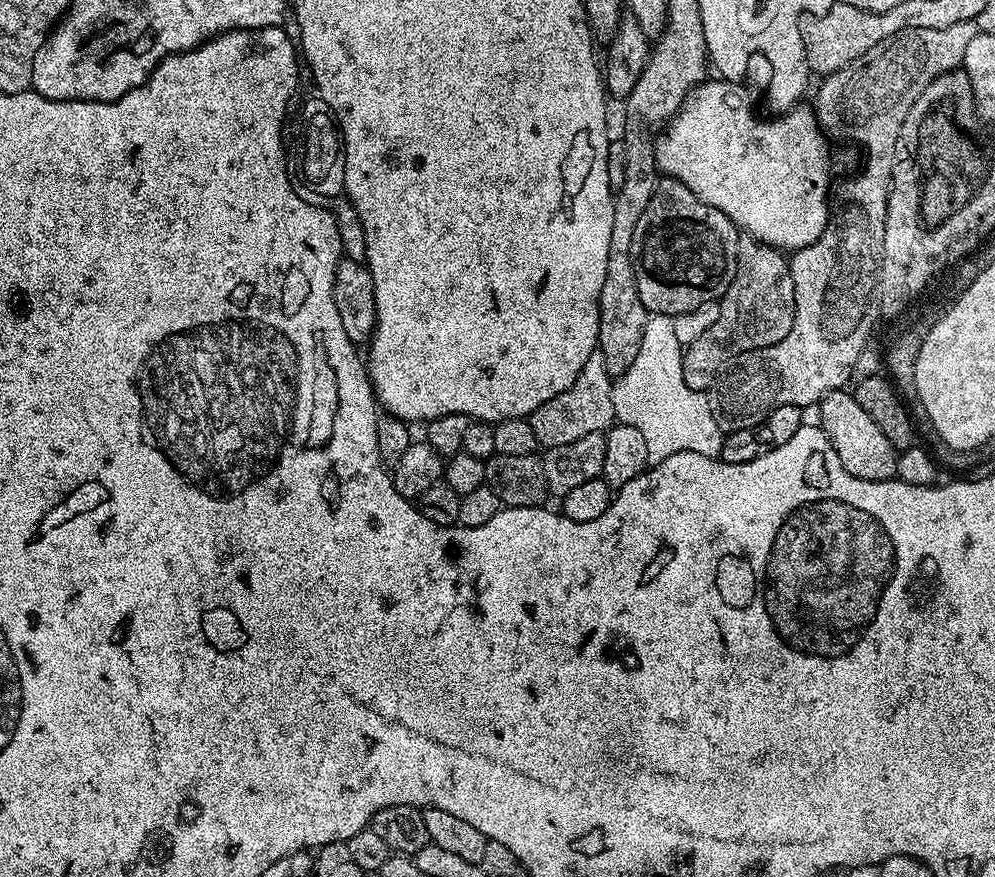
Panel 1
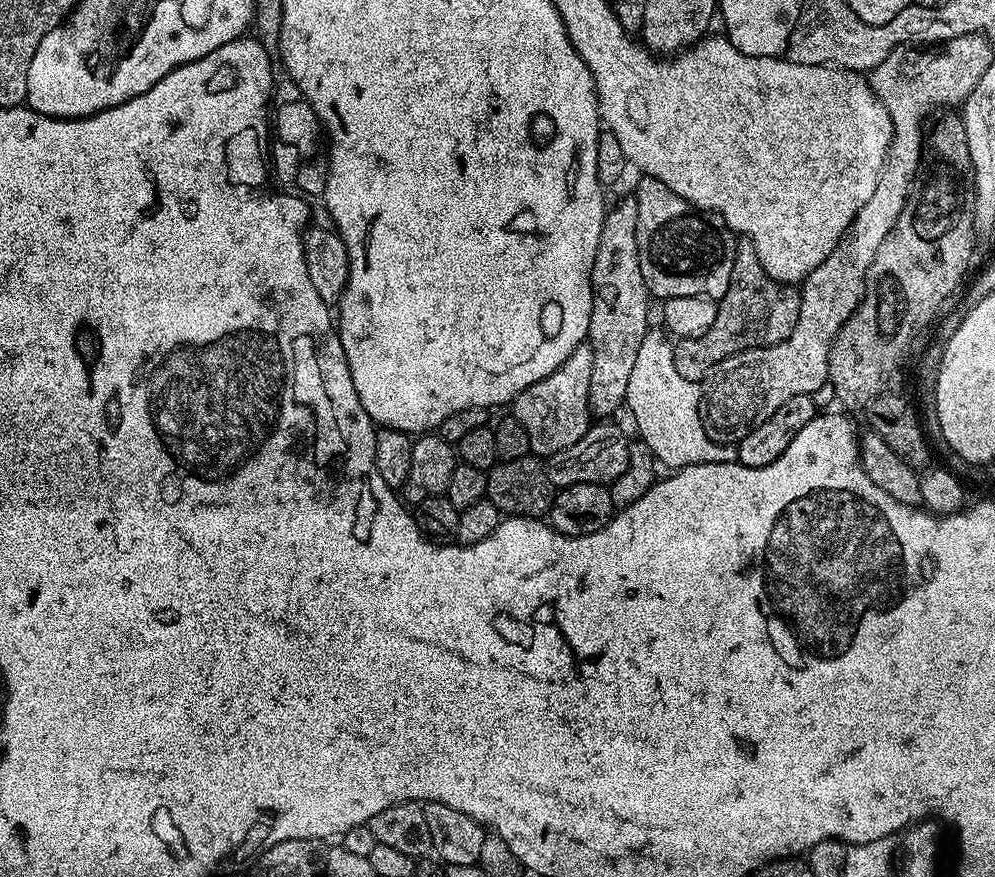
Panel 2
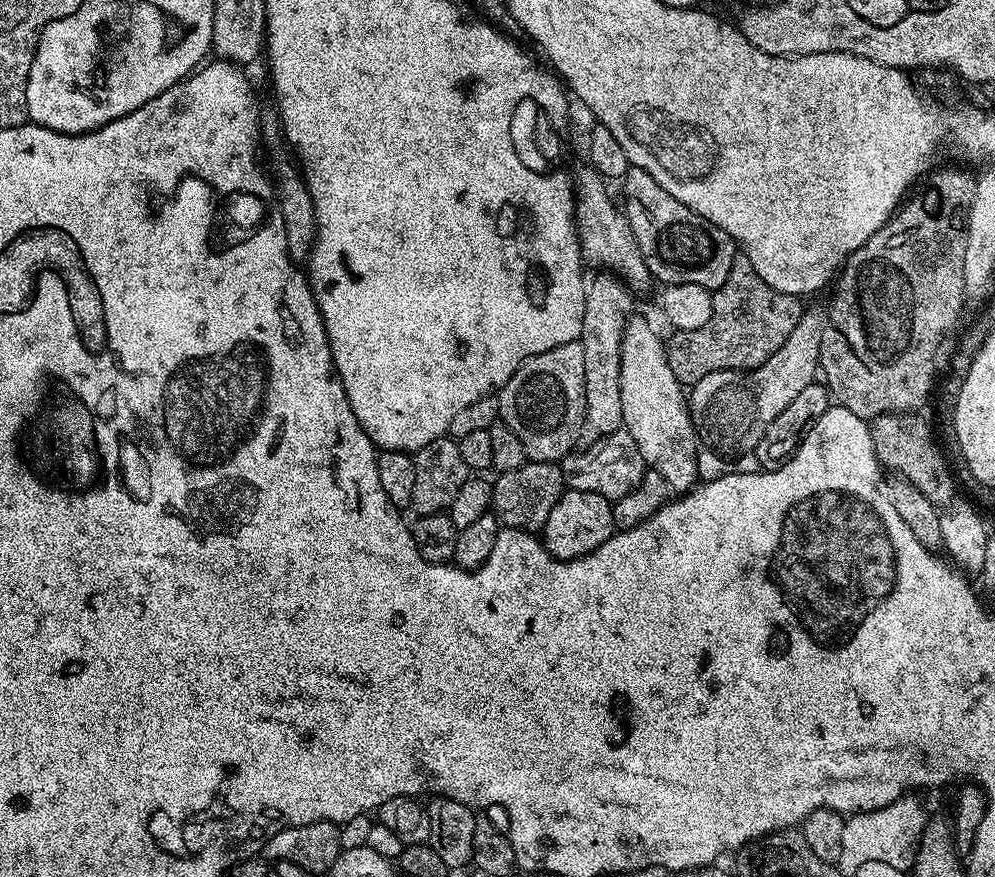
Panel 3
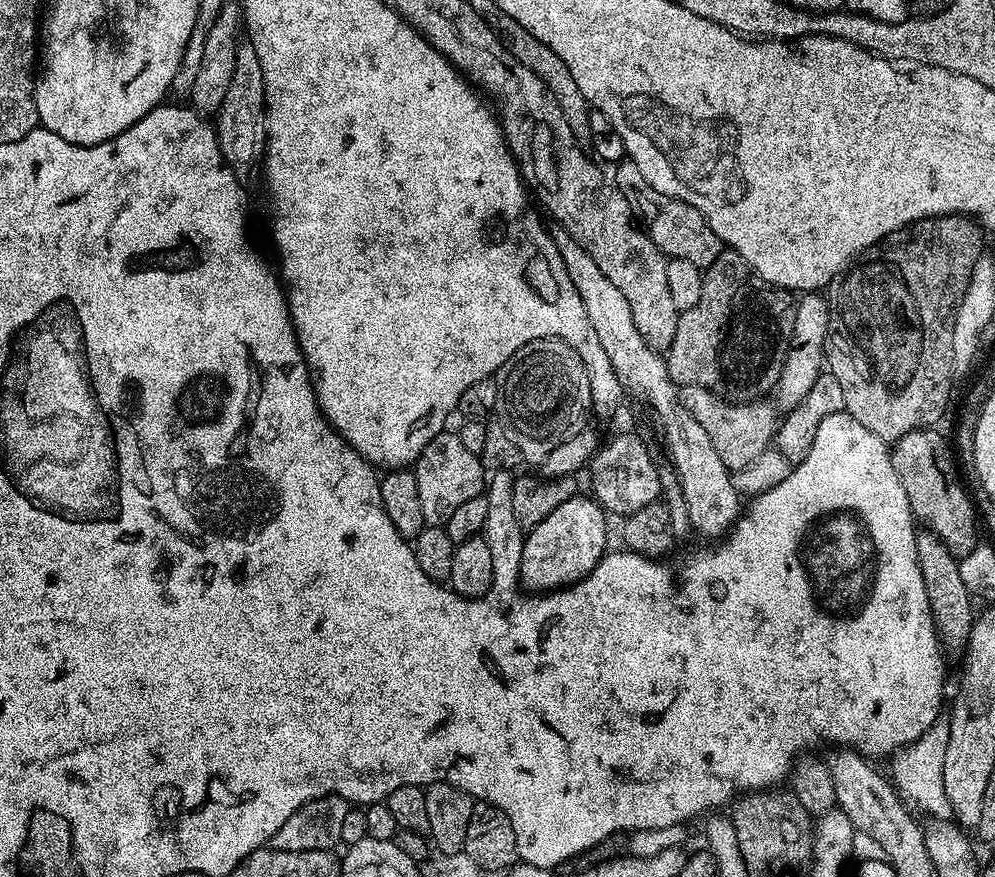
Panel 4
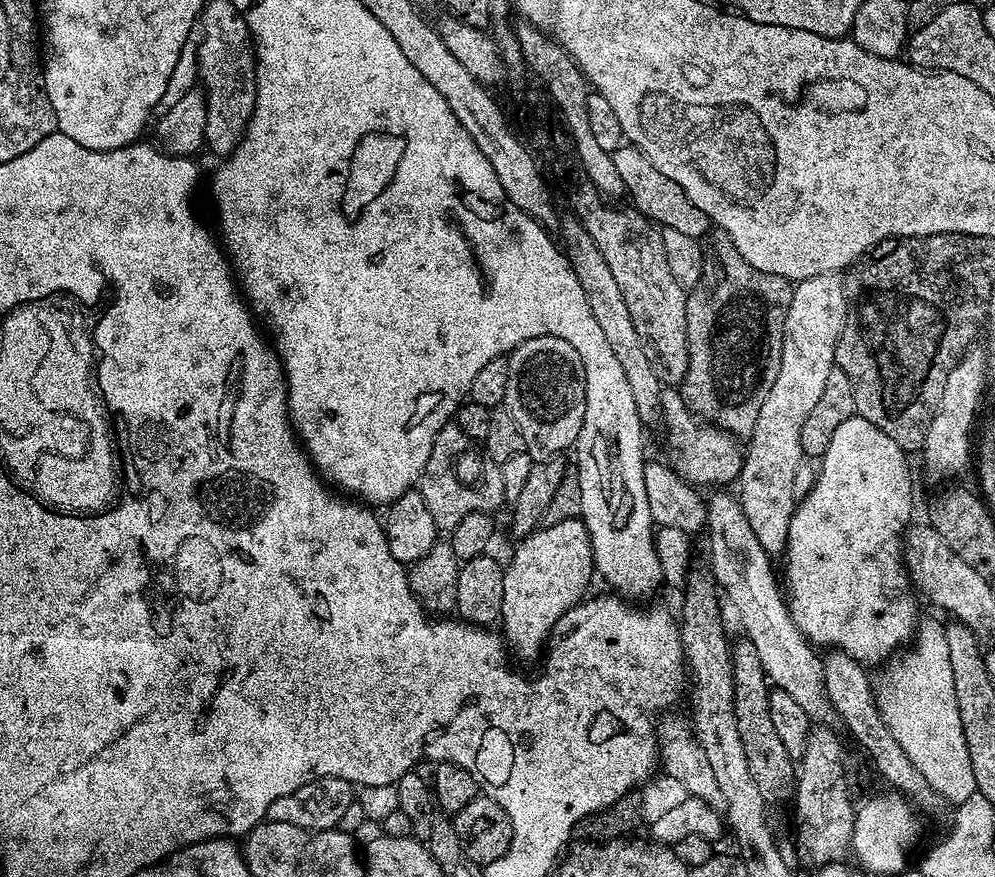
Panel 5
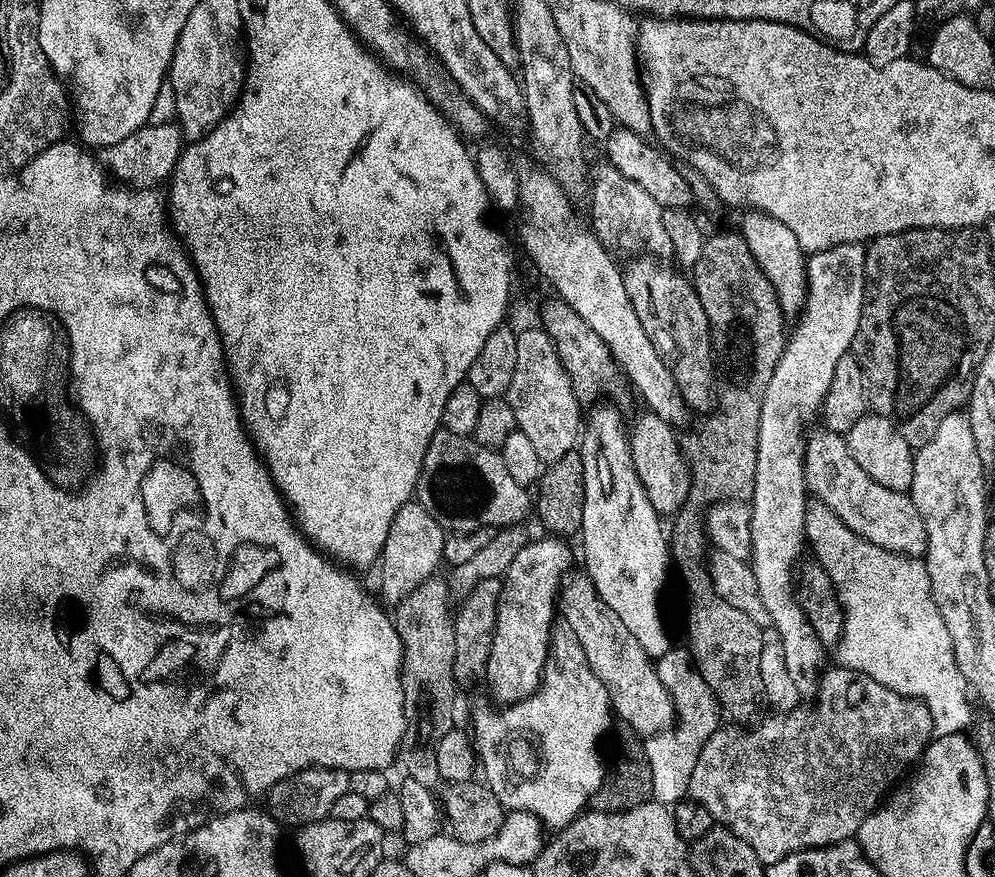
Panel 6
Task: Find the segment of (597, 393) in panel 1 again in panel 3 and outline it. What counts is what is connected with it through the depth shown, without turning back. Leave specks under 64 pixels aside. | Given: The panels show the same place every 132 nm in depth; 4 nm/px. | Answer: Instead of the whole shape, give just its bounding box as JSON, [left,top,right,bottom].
[498,342,586,462]

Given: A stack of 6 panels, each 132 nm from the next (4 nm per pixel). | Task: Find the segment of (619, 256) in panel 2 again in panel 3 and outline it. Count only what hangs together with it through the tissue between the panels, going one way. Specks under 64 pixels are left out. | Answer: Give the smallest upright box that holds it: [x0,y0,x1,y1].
[578,270,632,446]

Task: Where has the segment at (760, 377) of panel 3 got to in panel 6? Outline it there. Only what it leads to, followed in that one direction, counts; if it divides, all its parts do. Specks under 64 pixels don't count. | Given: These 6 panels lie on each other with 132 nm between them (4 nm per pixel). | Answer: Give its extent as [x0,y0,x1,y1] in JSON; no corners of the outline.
[628,414,690,518]

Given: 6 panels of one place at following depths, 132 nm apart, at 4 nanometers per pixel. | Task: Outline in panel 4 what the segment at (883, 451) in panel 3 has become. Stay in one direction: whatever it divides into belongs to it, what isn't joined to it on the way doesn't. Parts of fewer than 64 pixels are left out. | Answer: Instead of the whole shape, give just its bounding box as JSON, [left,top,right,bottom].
[890,426,978,557]

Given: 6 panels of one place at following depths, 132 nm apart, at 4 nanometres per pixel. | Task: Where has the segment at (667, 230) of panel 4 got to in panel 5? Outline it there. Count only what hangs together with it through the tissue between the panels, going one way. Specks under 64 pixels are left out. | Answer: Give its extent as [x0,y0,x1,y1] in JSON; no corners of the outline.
[611,146,710,238]

